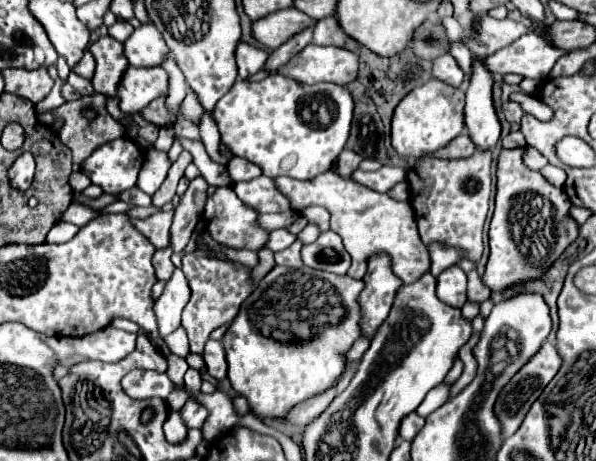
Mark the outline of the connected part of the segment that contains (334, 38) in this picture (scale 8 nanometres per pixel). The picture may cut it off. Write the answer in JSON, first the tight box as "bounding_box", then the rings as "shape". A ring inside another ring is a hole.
{"bounding_box":[313,18,359,52],"shape":[[[321,18],[317,20],[315,24],[315,34],[313,34],[313,44],[319,44],[319,46],[339,46],[339,48],[345,48],[345,50],[351,50],[351,52],[357,52],[359,44],[345,36],[341,32],[341,28],[337,28],[337,20],[335,18]]]}

